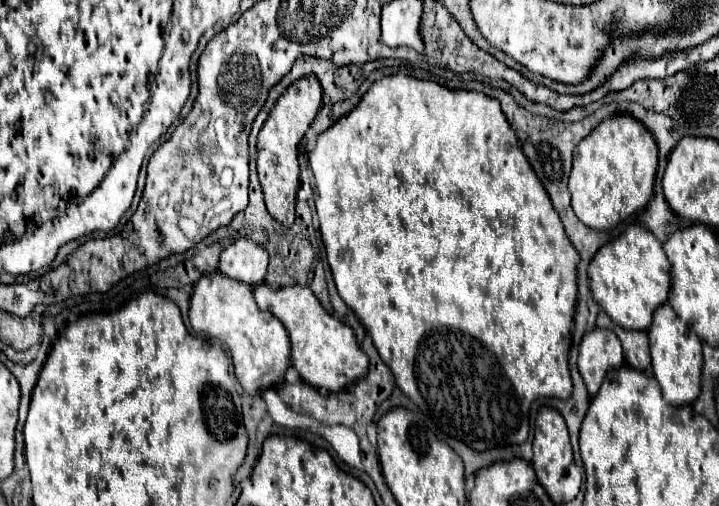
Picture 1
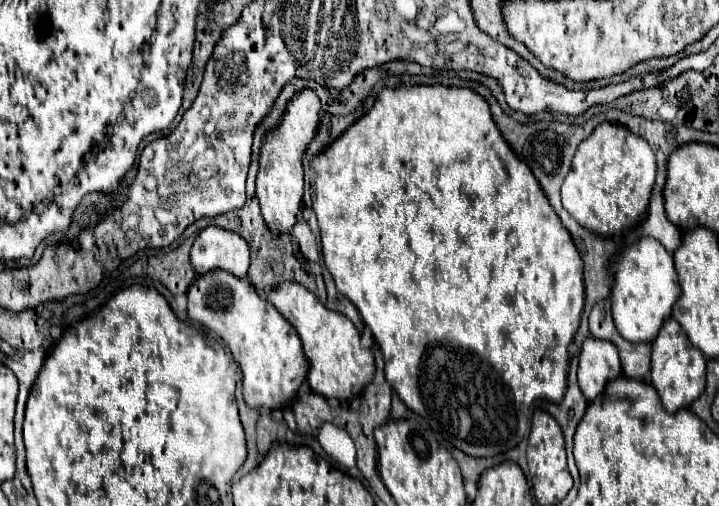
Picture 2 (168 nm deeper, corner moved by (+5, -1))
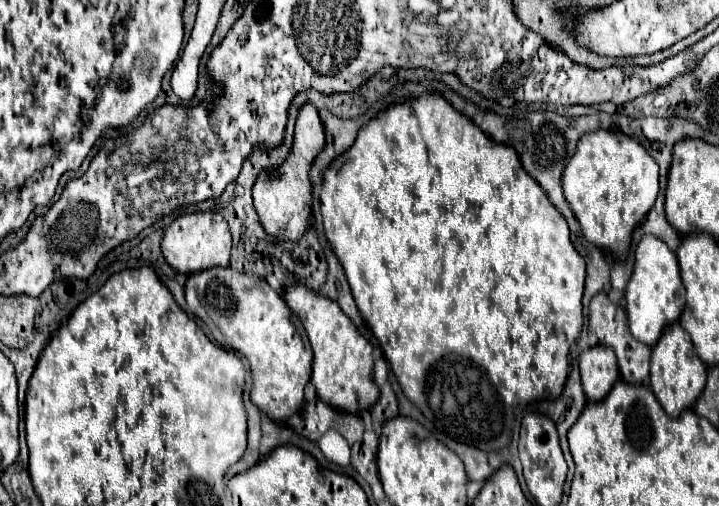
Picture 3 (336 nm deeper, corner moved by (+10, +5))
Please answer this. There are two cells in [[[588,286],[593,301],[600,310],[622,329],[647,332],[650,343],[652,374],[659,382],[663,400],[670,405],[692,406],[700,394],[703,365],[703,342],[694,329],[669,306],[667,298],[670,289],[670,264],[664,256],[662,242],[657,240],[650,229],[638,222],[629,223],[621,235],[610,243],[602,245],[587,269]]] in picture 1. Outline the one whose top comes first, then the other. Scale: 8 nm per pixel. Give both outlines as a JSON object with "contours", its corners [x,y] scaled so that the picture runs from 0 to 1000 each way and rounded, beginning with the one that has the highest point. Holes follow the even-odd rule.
{"contours":[[[[883,439],[875,441],[864,464],[832,492],[818,524],[816,547],[822,589],[834,613],[855,636],[855,642],[861,642],[865,650],[900,656],[907,638],[908,617],[928,597],[932,571],[932,522],[924,506],[921,478],[914,474],[904,453]]],[[[929,597],[908,617],[907,638],[900,652],[907,711],[907,739],[917,755],[922,791],[932,800],[962,802],[974,779],[978,721],[978,676],[965,650],[939,619]]]]}

